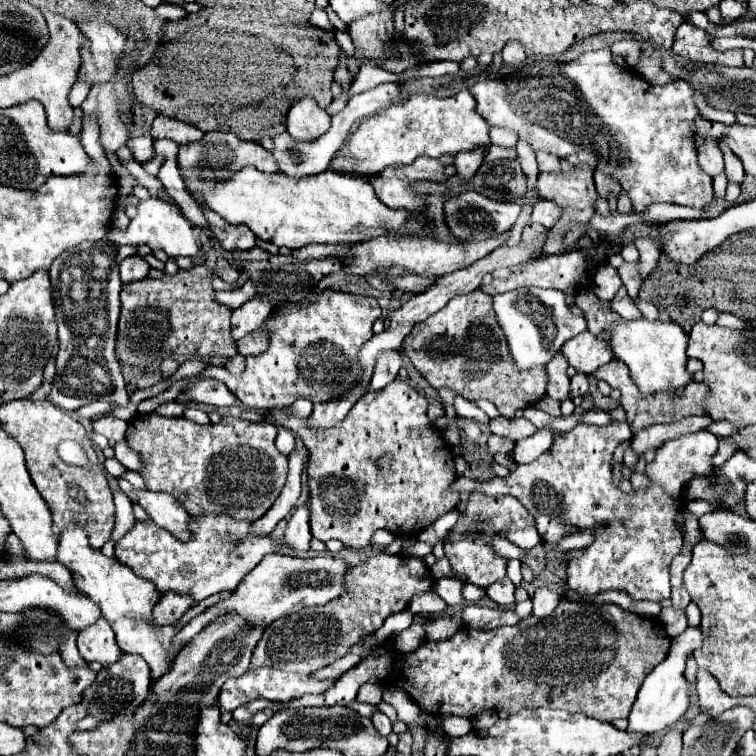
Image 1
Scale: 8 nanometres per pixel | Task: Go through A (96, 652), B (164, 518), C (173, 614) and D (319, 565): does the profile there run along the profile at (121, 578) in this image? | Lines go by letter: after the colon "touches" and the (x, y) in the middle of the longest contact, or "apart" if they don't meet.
A: touches (114, 634)
B: apart
C: touches (152, 615)
D: touches (172, 644)

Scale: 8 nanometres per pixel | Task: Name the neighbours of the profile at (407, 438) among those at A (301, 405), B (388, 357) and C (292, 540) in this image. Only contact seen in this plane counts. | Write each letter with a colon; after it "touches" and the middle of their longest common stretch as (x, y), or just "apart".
A: touches (294, 416)
B: touches (384, 386)
C: touches (308, 521)

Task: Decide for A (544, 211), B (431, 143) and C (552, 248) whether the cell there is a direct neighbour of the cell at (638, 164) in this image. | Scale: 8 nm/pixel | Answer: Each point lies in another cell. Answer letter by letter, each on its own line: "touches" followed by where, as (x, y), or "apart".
A: apart
B: touches (476, 110)
C: touches (584, 165)

